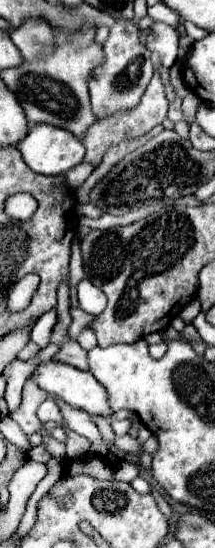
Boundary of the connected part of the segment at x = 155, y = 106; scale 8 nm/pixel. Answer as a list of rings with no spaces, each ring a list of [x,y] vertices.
[[[157,69],[155,75],[153,75],[153,79],[151,79],[151,83],[149,83],[149,87],[147,87],[147,91],[145,91],[145,95],[141,97],[141,101],[139,101],[137,107],[133,107],[133,109],[129,109],[129,111],[119,111],[119,113],[115,113],[115,115],[111,115],[111,117],[105,117],[105,119],[97,121],[97,123],[87,131],[87,135],[85,135],[85,139],[83,139],[83,145],[85,145],[85,149],[87,149],[85,161],[91,161],[91,163],[99,165],[101,159],[103,159],[103,153],[105,153],[111,145],[117,145],[117,143],[123,141],[123,139],[133,139],[133,137],[145,135],[149,129],[153,129],[155,125],[159,125],[159,123],[165,121],[165,117],[167,117],[167,107],[169,107],[169,101],[167,101],[167,97],[165,97],[165,85],[163,85],[161,75],[159,75],[159,69]]]

